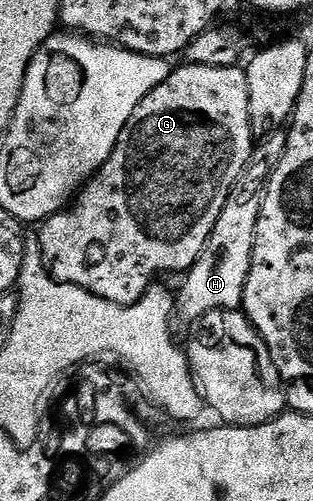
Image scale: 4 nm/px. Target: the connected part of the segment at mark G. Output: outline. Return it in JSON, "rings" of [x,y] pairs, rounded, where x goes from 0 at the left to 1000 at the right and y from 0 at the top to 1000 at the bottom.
{"rings":[[[581,126],[572,138],[565,132],[537,150],[537,158],[524,158],[524,166],[511,166],[511,174],[486,180],[447,206],[447,214],[422,222],[422,238],[409,238],[358,309],[345,309],[345,317],[313,335],[313,343],[252,377],[249,391],[230,407],[166,429],[150,441],[131,443],[125,457],[134,459],[118,459],[115,471],[134,495],[134,521],[147,529],[147,539],[192,565],[240,569],[335,601],[374,609],[435,607],[466,587],[466,579],[495,567],[498,557],[514,555],[505,553],[514,545],[581,549],[626,527],[633,511],[655,501],[658,487],[671,483],[671,471],[690,453],[690,437],[703,437],[703,421],[716,421],[754,357],[767,357],[767,349],[786,339],[786,327],[799,323],[815,287],[818,267],[805,261],[792,230],[792,158],[783,136],[709,136],[604,126]]]}

